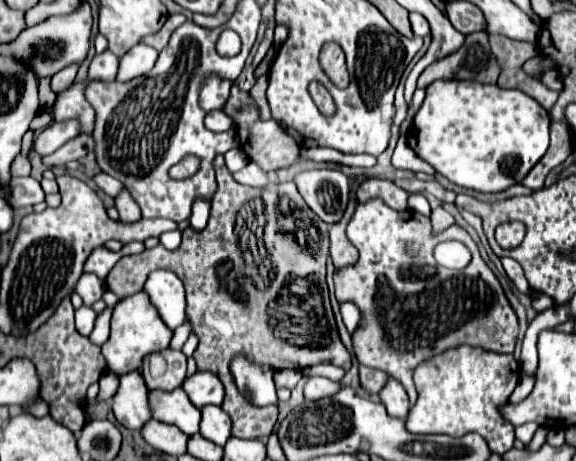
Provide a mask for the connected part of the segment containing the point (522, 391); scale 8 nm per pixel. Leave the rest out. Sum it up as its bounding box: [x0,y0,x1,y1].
[509,371,533,403]

